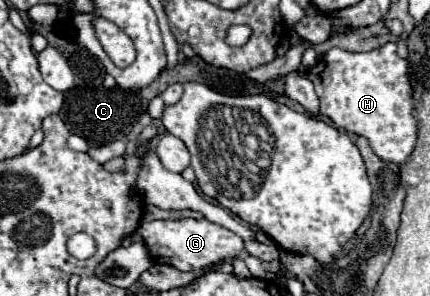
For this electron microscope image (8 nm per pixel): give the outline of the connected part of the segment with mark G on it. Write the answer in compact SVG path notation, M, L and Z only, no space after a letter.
M185 219L185 221L171 221L165 225L163 221L149 221L139 225L139 235L143 237L155 263L167 263L177 269L179 269L179 263L183 263L183 269L187 271L233 259L243 251L243 239L239 235L235 235L233 231L221 225L209 223L207 219L201 219L201 221Z

